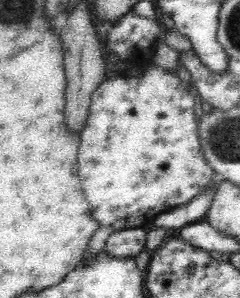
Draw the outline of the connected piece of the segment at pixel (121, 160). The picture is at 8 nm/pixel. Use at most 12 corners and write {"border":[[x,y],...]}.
{"border":[[152,67],[104,80],[80,132],[99,225],[142,228],[216,182],[195,93]]}

